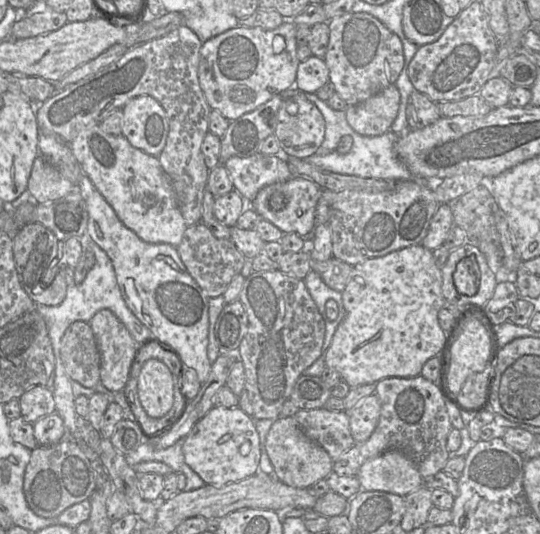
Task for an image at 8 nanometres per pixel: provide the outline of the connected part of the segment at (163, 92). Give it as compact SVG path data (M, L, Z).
M181 25L165 36L129 49L117 61L95 74L56 91L50 98L40 104L36 112L39 131L41 133L52 133L66 143L70 143L79 132L94 125L100 125L108 115L119 108L123 108L131 99L140 95L152 96L165 110L169 122L166 145L157 156L158 160L172 183L185 224L188 227L200 223L202 221L203 195L210 171L205 164L201 145L205 135L209 132L211 111L198 79L202 44L194 31L186 25Z

